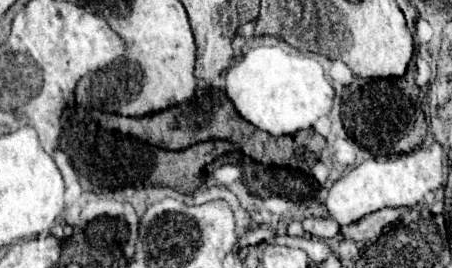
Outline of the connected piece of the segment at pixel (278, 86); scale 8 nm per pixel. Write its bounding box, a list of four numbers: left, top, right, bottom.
[225,45,333,135]

